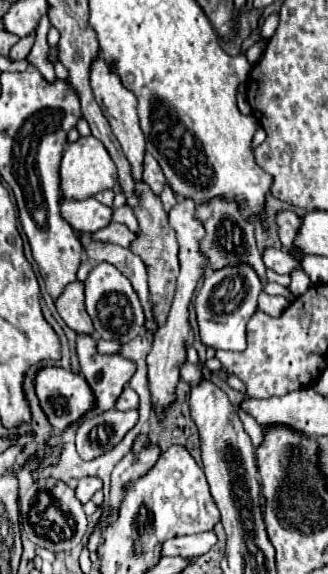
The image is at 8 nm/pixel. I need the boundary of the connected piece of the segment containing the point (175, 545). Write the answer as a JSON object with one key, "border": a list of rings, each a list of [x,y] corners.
{"border":[[[199,532],[199,534],[189,534],[189,536],[175,536],[163,542],[161,554],[163,556],[181,556],[181,558],[191,558],[205,554],[213,548],[217,542],[217,536],[213,532]]]}

